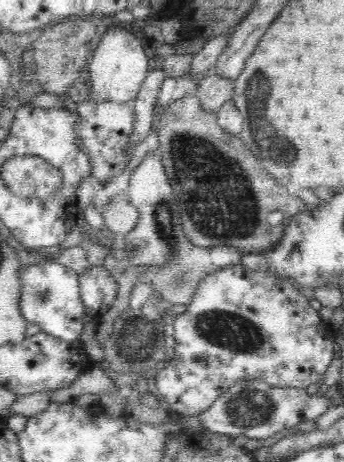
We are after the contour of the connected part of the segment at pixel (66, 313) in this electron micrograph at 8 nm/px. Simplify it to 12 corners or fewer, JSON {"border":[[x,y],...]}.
{"border":[[51,257],[18,270],[27,324],[59,341],[85,328],[79,274]]}

